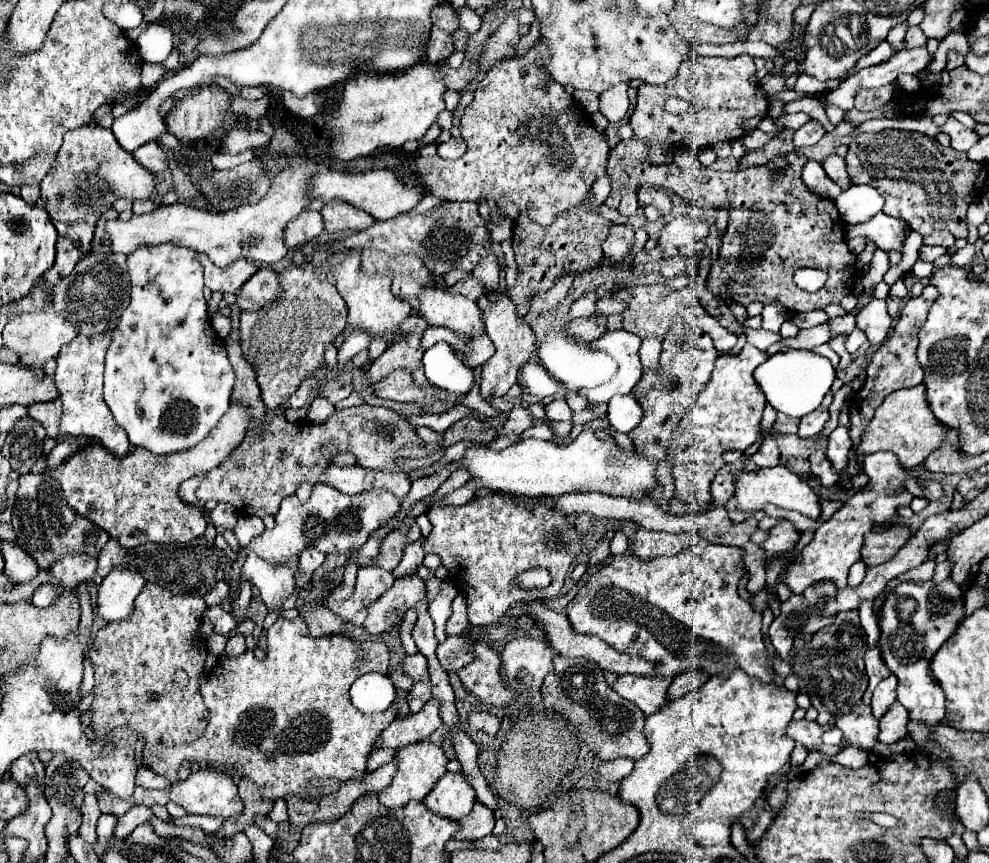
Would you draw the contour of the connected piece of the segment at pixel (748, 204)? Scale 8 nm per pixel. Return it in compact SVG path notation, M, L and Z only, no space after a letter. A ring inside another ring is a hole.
M786 151L784 155L786 155L786 163L788 163L788 167L784 171L772 171L766 165L762 165L758 169L736 171L736 173L728 173L728 171L718 173L708 167L684 171L674 163L650 165L650 169L646 173L646 185L658 187L658 189L668 189L668 191L684 197L684 201L688 201L690 205L700 207L702 211L718 209L720 205L728 209L728 213L730 213L728 233L722 239L720 257L712 263L708 279L706 279L708 291L712 291L722 301L726 301L726 303L730 301L730 303L736 303L742 307L748 307L750 303L756 303L756 301L762 305L770 305L770 303L778 301L778 303L782 303L782 307L786 311L794 311L794 313L824 309L826 305L840 305L840 299L850 293L846 283L854 277L854 257L856 255L848 249L848 245L844 241L844 233L842 233L844 225L842 225L842 219L838 215L834 201L812 193L802 181L800 173L808 161L806 155L802 155L800 151ZM800 267L814 267L814 269L822 269L828 273L828 281L824 283L824 287L818 293L806 293L796 287L794 271Z

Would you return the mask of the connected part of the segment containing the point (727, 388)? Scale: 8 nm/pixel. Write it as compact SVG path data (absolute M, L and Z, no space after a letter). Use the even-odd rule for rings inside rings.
M750 343L738 355L720 355L714 363L710 381L700 391L696 403L682 417L680 425L672 433L666 461L672 469L672 479L676 495L688 503L710 503L710 483L716 471L726 463L722 455L726 451L744 453L756 443L756 435L762 433L760 419L766 407L762 395L758 395L758 385L754 383L754 371L768 357Z

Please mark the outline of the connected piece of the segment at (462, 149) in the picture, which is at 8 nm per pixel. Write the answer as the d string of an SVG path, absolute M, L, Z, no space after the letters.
M462 137L450 139L446 143L438 143L438 155L442 159L460 159L466 153L466 141Z

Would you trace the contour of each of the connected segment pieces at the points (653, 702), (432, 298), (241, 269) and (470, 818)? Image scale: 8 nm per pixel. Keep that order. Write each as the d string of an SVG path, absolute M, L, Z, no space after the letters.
M620 675L612 685L614 691L622 691L622 697L640 707L646 715L656 713L668 703L668 687L672 679L644 677L644 675Z
M426 287L418 311L430 325L446 327L460 337L476 337L484 333L480 307L458 293L450 293L446 287Z
M198 255L202 267L204 267L204 283L212 291L222 291L222 293L238 293L242 285L256 273L256 265L246 259L234 261L230 267L216 267L206 255Z
M476 801L472 811L460 819L460 827L462 829L454 835L456 839L482 839L494 829L494 811Z

